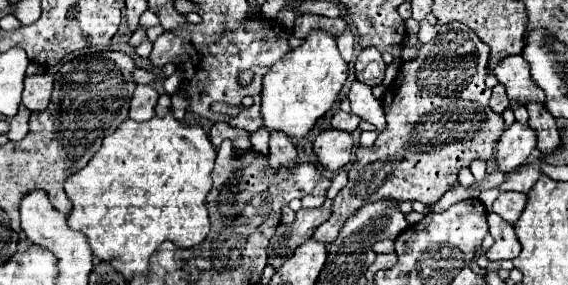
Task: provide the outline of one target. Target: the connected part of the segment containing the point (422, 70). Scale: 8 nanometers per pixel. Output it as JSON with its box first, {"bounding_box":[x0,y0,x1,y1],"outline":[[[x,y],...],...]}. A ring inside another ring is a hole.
{"bounding_box":[314,21,504,243],"outline":[[[454,21],[440,29],[440,41],[422,45],[416,59],[402,63],[400,73],[382,97],[386,129],[378,135],[372,147],[360,147],[356,151],[356,161],[352,163],[356,169],[348,171],[348,185],[340,189],[334,197],[330,219],[314,231],[316,241],[332,243],[338,237],[338,231],[342,229],[344,221],[366,203],[374,203],[380,199],[396,199],[422,201],[424,205],[432,205],[456,183],[456,177],[462,167],[468,167],[474,159],[490,161],[494,157],[494,145],[504,131],[504,119],[488,105],[490,89],[484,85],[488,57],[490,47],[480,41],[470,27]]]}

